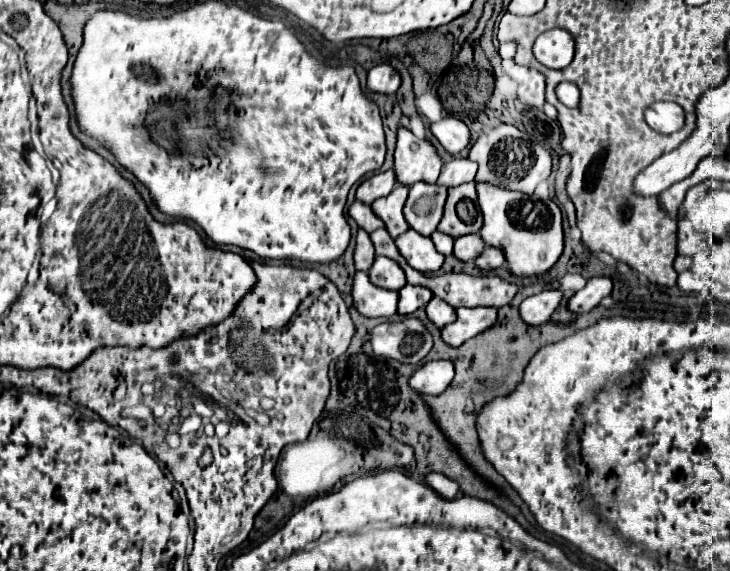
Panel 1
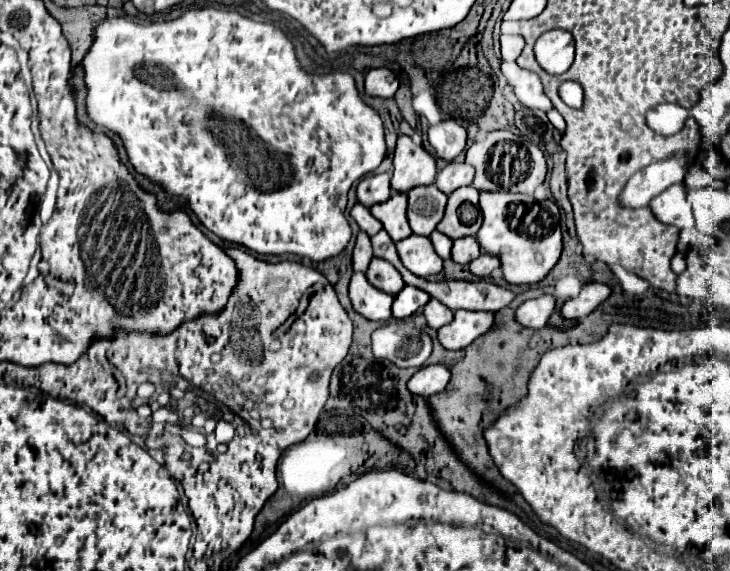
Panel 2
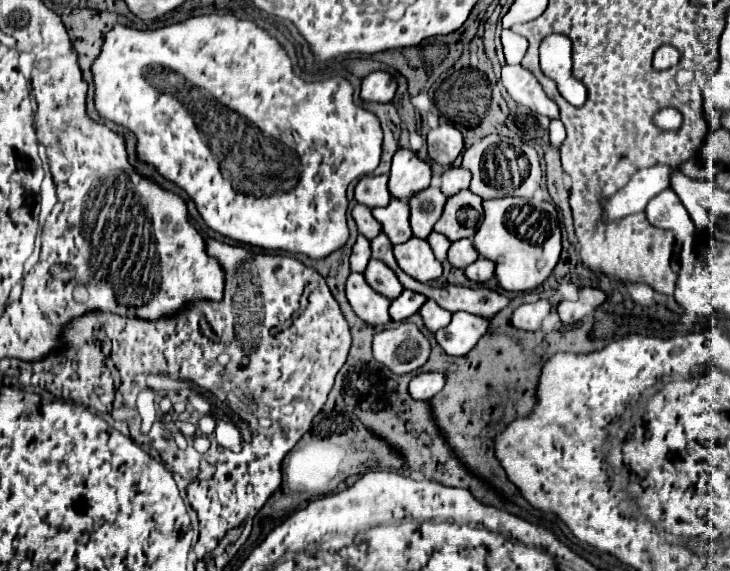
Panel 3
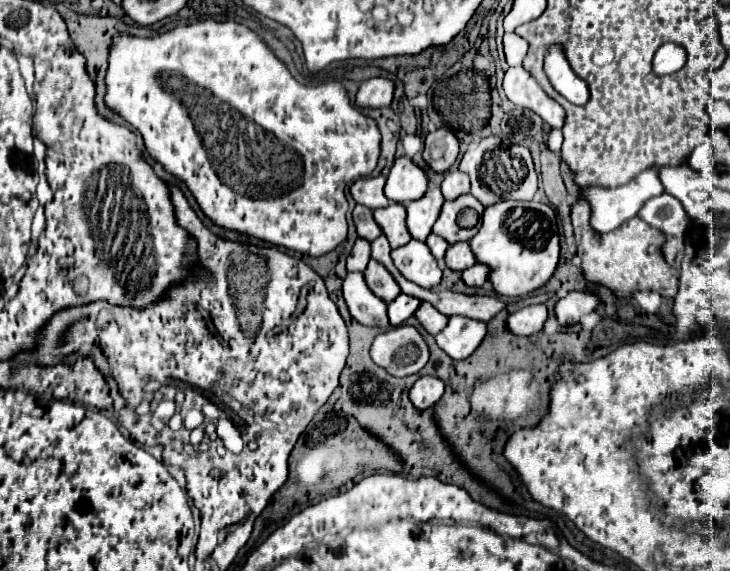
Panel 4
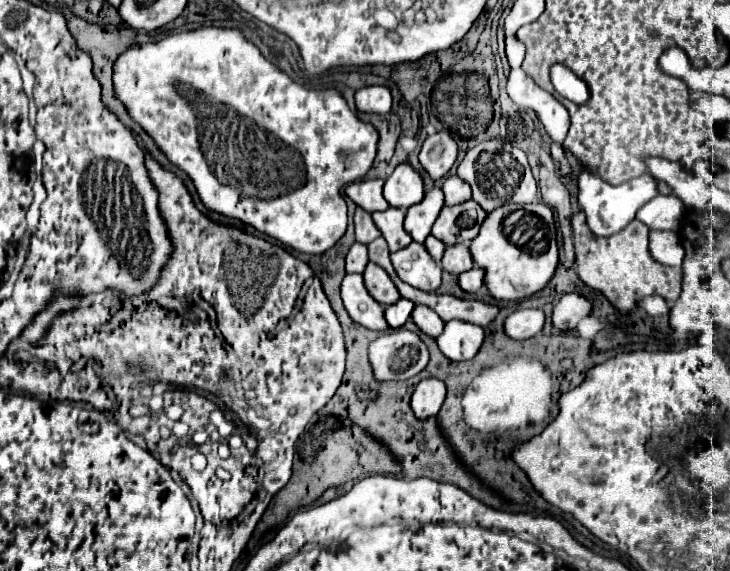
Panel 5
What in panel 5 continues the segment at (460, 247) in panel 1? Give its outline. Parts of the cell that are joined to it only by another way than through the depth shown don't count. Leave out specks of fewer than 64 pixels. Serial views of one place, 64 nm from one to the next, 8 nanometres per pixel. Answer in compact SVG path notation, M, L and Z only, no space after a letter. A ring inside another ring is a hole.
M464 244L448 246L444 252L444 258L442 258L442 264L450 274L462 274L462 272L474 268L472 254L470 254L468 246L464 246Z

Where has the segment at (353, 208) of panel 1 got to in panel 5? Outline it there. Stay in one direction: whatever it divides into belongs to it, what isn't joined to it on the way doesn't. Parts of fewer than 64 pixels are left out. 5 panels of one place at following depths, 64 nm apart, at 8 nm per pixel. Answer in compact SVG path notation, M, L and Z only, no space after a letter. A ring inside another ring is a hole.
M356 208L354 226L356 226L356 240L362 244L370 244L372 240L376 240L380 236L380 230L376 228L370 212L366 212L362 208Z

